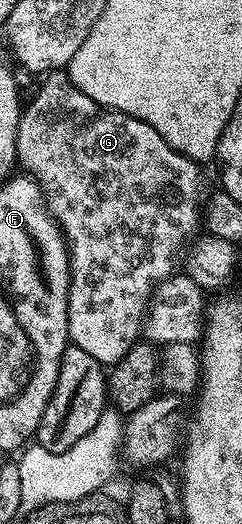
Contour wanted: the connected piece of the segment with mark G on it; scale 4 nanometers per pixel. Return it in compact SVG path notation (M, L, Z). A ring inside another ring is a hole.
M64 69L48 71L40 82L41 87L34 92L30 102L28 99L24 103L21 112L17 129L17 161L20 169L37 183L38 189L41 190L41 201L48 210L50 218L57 223L57 227L64 234L69 248L69 295L67 296L69 341L72 345L83 348L83 352L95 356L95 360L99 360L102 367L112 368L130 350L133 343L142 337L142 322L146 316L146 307L157 283L174 273L173 257L176 256L181 241L183 246L186 239L197 230L196 226L199 226L199 203L202 198L201 174L197 170L200 169L198 163L192 162L190 158L171 148L167 140L163 140L163 136L159 136L159 132L151 128L151 124L130 114L124 114L122 110L111 110L108 106L100 106L95 100L91 100L87 92L80 90L69 79Z

